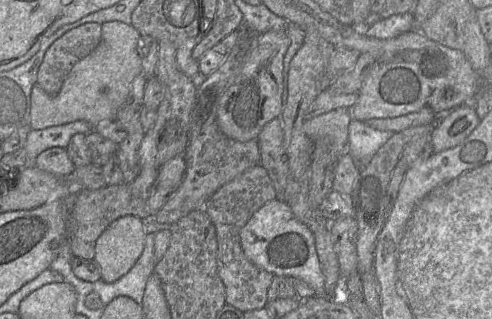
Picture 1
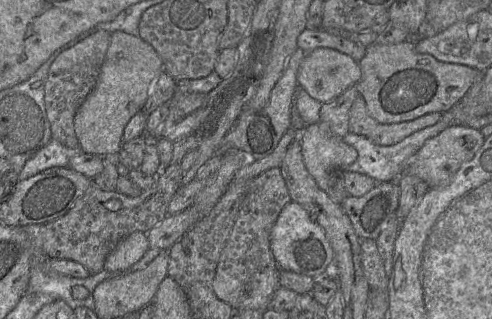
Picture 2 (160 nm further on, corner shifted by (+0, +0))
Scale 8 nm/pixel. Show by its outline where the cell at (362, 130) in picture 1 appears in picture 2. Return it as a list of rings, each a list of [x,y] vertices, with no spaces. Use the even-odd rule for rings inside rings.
[[[446,111],[442,114],[441,119],[433,126],[419,130],[397,144],[389,146],[378,145],[365,136],[349,131],[344,136],[344,141],[356,149],[357,158],[346,168],[346,171],[366,174],[376,182],[397,182],[399,177],[407,172],[411,159],[423,147],[425,142],[449,127],[452,116],[450,112]]]

